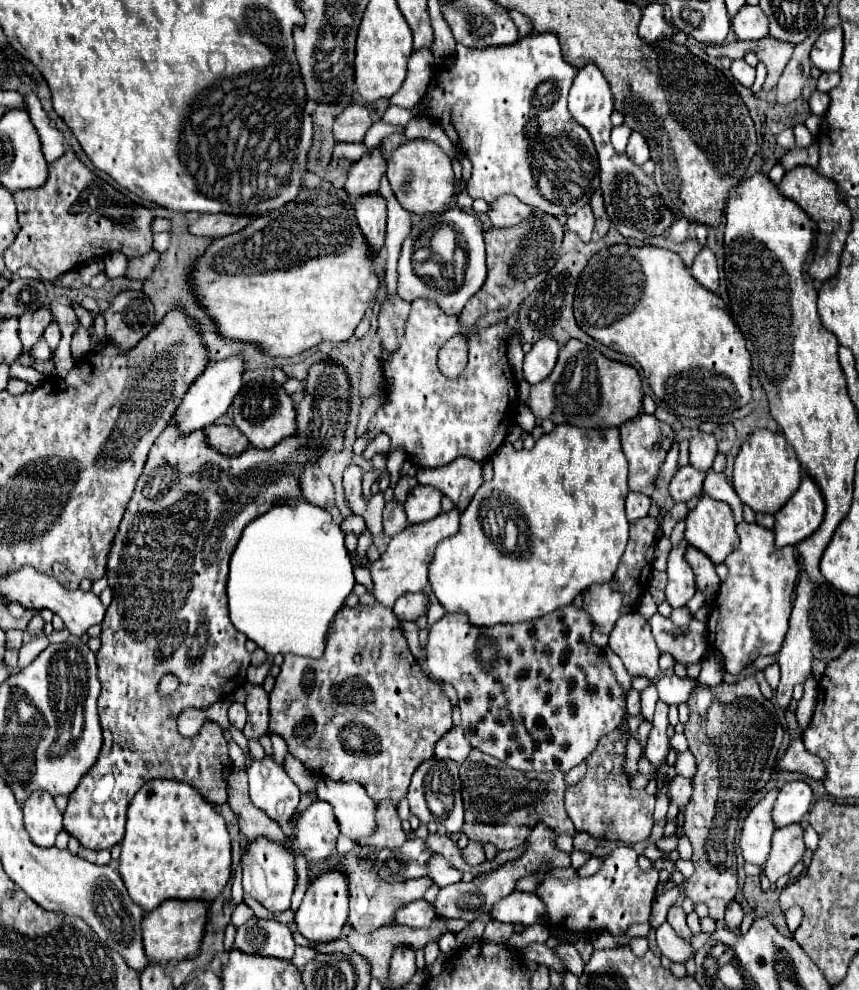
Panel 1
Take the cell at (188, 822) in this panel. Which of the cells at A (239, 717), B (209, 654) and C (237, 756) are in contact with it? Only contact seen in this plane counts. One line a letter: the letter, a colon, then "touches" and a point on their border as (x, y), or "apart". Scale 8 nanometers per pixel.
A: apart
B: touches (162, 778)
C: apart

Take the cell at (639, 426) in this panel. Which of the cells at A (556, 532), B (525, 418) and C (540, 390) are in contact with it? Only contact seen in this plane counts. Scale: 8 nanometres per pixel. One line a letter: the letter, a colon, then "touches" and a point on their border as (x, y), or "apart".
A: touches (625, 458)
B: apart
C: touches (630, 419)

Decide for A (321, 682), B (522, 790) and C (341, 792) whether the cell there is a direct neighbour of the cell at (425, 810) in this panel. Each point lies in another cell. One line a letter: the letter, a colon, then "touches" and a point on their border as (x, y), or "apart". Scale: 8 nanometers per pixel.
A: touches (414, 773)
B: touches (461, 795)
C: apart

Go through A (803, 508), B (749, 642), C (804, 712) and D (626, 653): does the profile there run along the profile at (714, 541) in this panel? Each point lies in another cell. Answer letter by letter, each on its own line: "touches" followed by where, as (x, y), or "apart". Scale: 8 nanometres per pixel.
A: apart
B: touches (736, 545)
C: apart
D: apart

